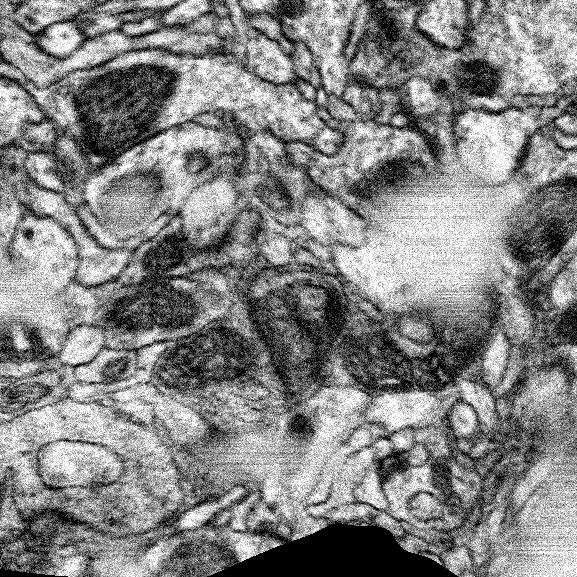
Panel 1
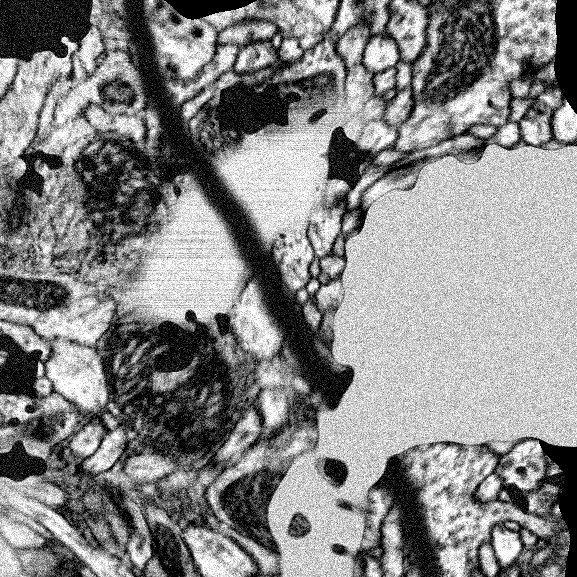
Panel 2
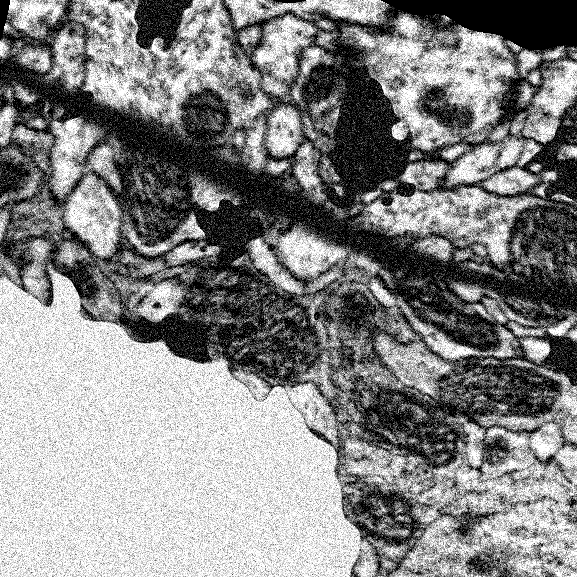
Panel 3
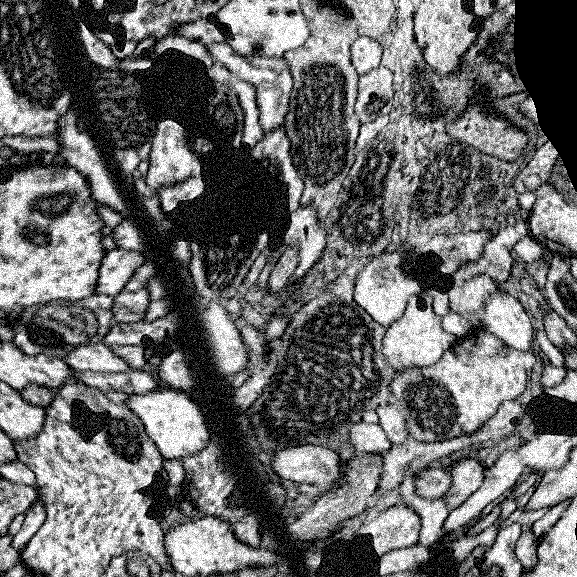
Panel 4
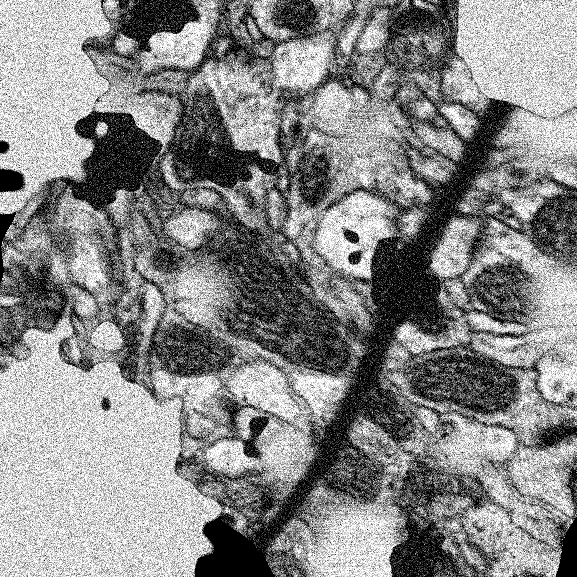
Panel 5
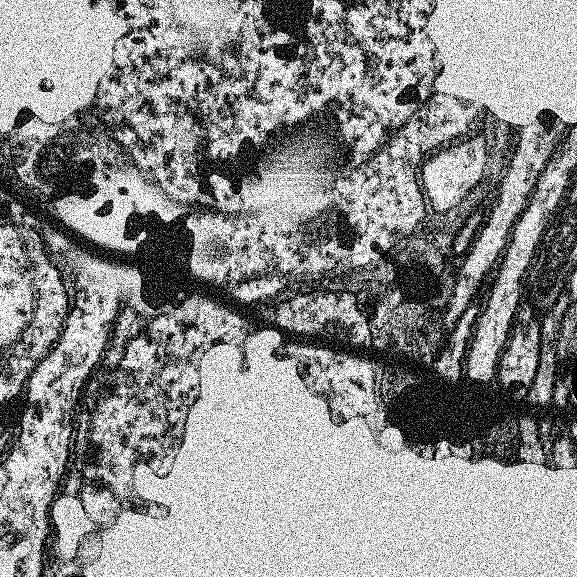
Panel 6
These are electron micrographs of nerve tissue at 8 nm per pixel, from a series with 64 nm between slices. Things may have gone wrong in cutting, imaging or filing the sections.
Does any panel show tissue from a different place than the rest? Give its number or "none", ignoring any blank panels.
6

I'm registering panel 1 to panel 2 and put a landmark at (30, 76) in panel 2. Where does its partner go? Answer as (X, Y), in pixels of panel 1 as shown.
(95, 432)

